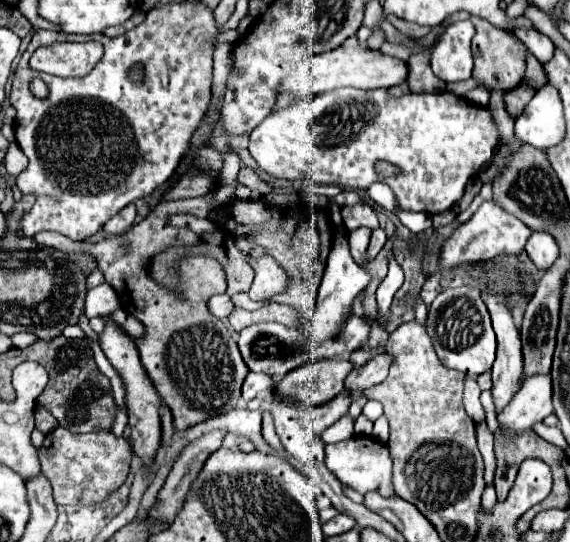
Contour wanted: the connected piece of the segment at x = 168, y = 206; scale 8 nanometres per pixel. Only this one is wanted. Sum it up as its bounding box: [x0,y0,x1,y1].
[34,187,248,431]

